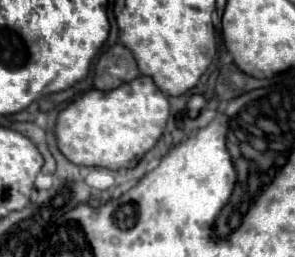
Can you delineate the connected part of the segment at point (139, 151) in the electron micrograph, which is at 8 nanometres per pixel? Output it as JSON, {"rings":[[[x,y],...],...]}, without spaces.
{"rings":[[[139,77],[113,91],[87,91],[71,101],[55,121],[55,139],[59,151],[75,165],[129,169],[139,163],[161,137],[169,117],[167,95],[161,93],[151,77]]]}

